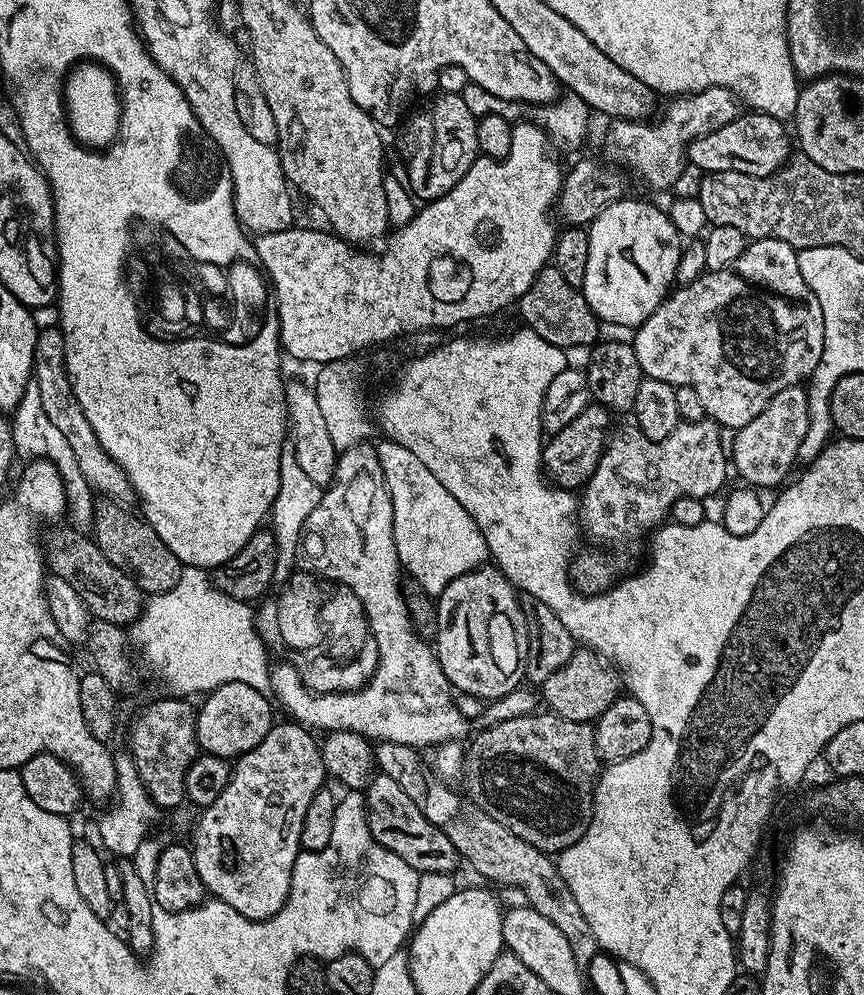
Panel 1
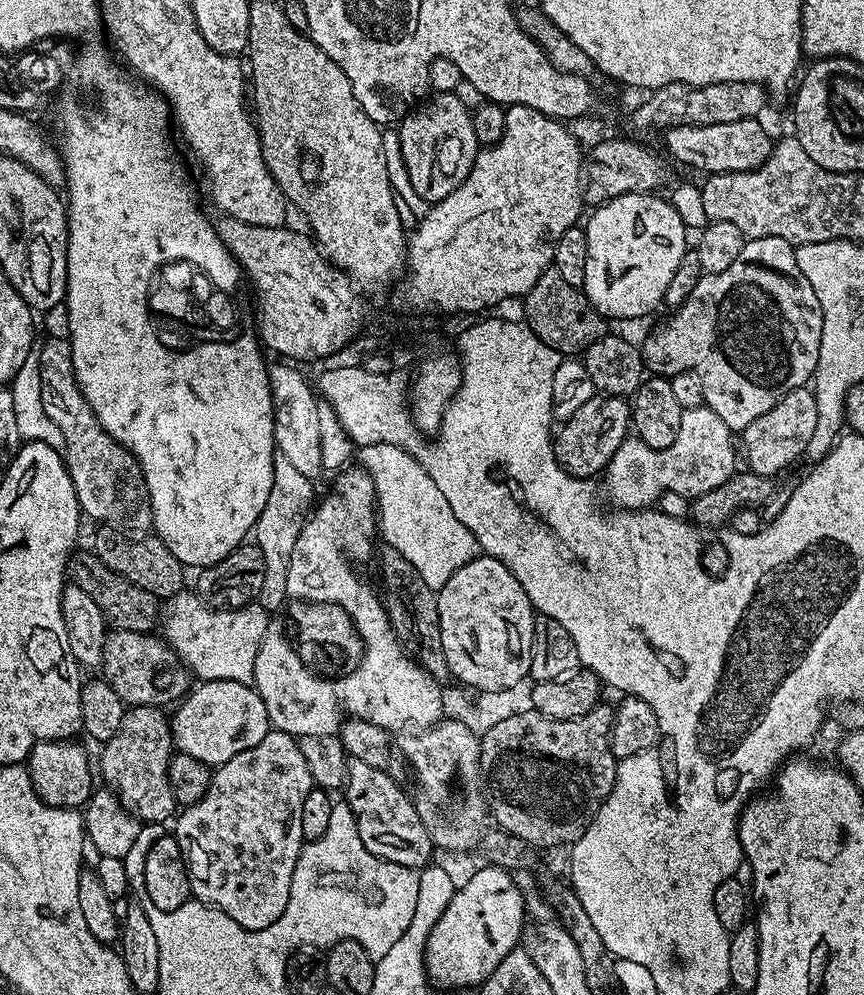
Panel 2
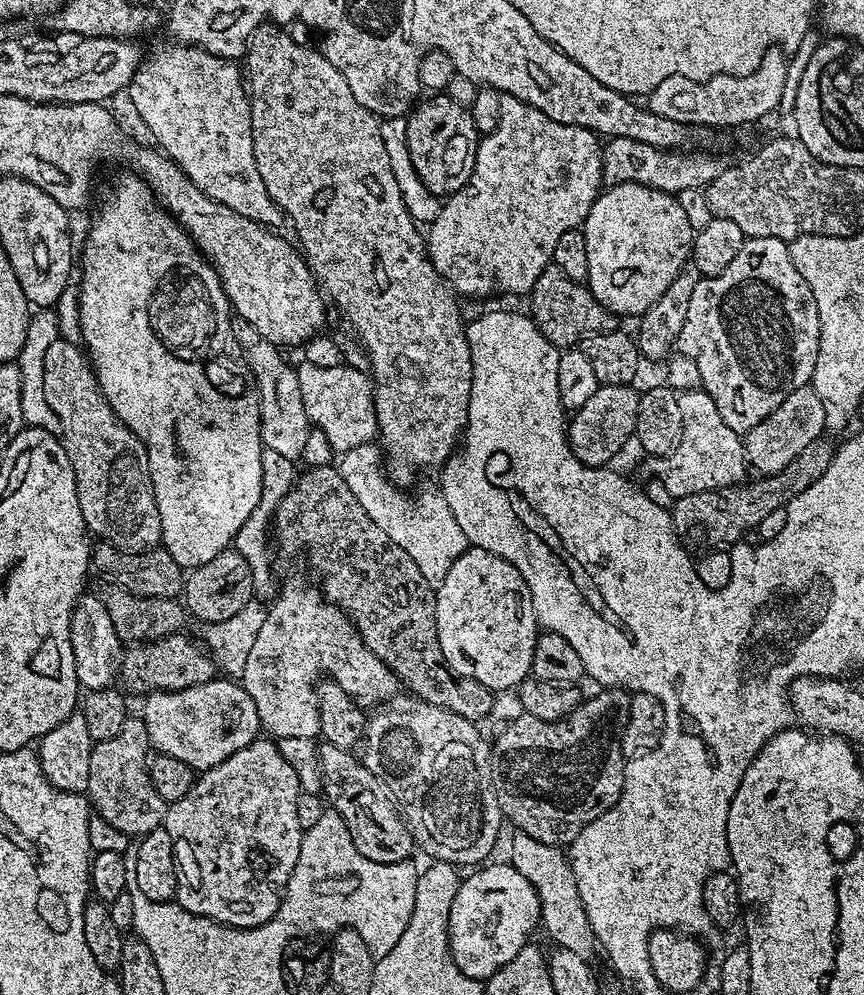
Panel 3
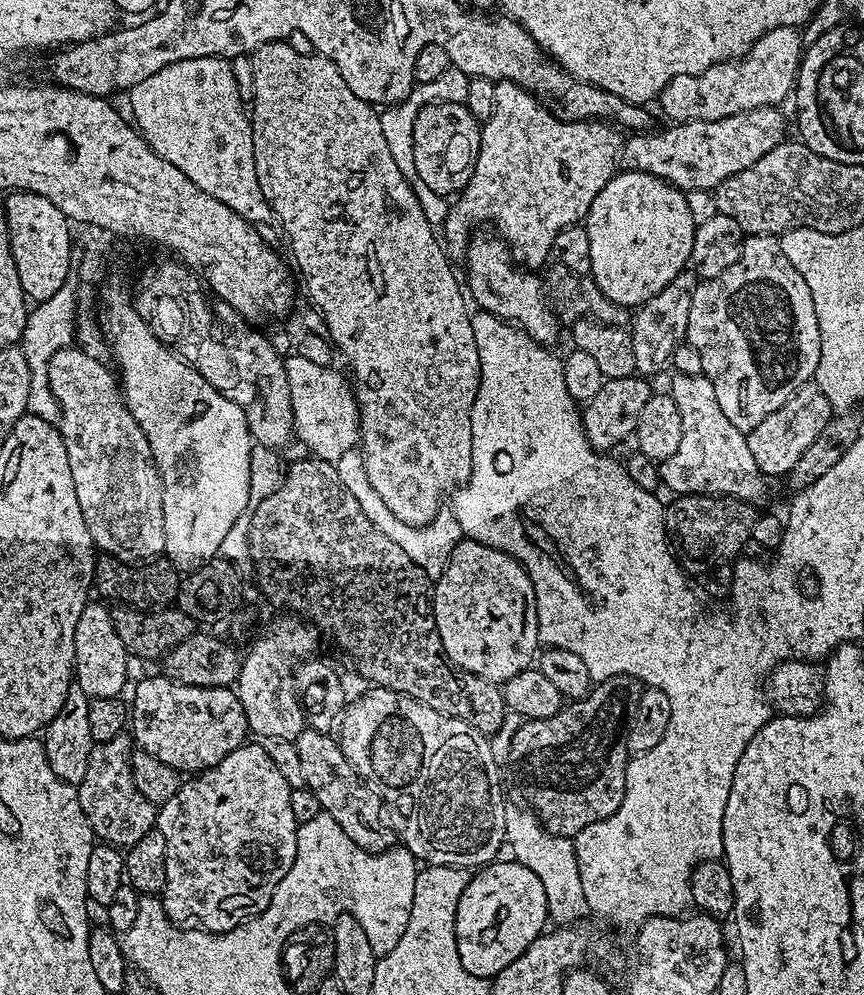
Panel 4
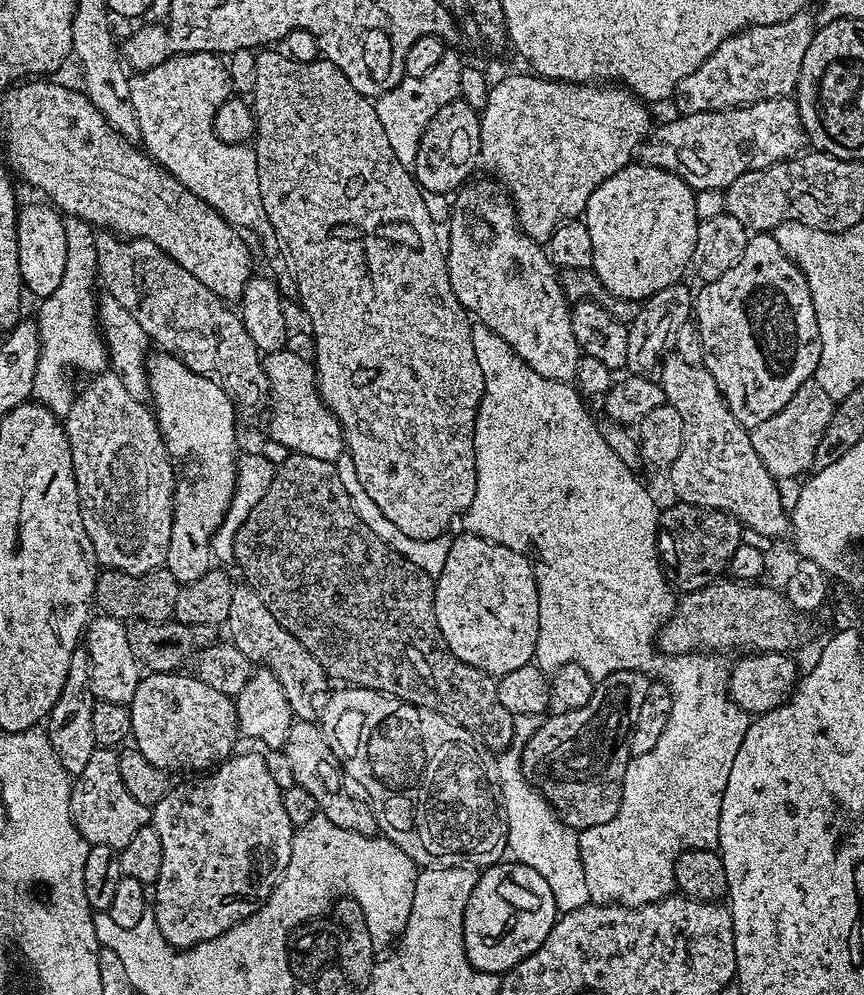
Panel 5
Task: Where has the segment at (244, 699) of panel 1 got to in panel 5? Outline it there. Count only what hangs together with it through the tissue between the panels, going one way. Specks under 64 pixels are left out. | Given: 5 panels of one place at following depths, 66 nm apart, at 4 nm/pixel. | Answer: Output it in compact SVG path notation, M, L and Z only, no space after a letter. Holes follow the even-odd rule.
M182 672L145 673L129 708L133 745L151 765L170 774L180 770L188 772L186 774L204 772L223 763L235 751L234 744L240 736L235 701L190 674L184 676Z

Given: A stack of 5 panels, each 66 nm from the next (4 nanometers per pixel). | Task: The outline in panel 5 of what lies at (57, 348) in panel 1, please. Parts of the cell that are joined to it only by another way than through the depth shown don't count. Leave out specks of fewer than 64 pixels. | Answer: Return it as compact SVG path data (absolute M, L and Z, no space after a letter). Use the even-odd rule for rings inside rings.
M105 370L89 380L92 381L84 389L75 393L73 404L62 420L70 442L82 522L101 569L113 568L135 576L146 574L155 568L163 568L170 550L172 499L178 479L174 461L164 446L151 407L144 400L136 400L134 394L122 386L115 372Z

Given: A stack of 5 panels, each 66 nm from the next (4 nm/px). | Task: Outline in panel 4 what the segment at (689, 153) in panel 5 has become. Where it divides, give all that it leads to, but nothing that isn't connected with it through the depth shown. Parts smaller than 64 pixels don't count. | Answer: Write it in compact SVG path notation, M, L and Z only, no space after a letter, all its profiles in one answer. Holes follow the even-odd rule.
M776 106L755 108L718 121L685 119L677 128L629 135L620 149L619 167L630 172L654 174L685 193L714 190L726 178L754 166L754 162L770 154L774 146L785 143L784 116L780 110Z

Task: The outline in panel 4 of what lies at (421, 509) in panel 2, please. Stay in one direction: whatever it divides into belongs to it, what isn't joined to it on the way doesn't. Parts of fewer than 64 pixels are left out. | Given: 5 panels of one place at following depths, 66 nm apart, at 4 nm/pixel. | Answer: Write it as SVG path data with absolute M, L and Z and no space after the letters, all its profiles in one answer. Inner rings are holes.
M359 447L342 454L342 458L335 461L335 466L342 486L346 486L346 490L350 494L354 494L354 498L358 498L358 506L362 506L366 518L370 518L370 522L374 522L374 526L378 526L378 530L382 530L382 534L386 534L386 538L394 538L394 542L398 542L398 546L402 546L402 550L406 550L406 554L410 554L410 558L414 562L418 562L418 566L422 566L422 570L428 575L429 580L436 581L442 574L442 570L446 570L446 562L450 558L454 546L458 546L458 542L462 538L455 511L451 507L444 506L426 526L421 528L406 526L406 522L398 522L398 518L394 518L390 514L390 510L386 510L382 498L378 498L378 494L374 494L374 486L370 486L364 473L364 453Z

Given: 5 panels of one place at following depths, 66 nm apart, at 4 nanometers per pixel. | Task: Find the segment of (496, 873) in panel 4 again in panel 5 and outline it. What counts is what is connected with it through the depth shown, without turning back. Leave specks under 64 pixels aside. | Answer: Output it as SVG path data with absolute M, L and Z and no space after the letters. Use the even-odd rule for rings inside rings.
M517 862L491 864L477 875L464 911L464 949L468 964L479 972L503 974L522 962L550 934L558 911L548 883L530 866Z

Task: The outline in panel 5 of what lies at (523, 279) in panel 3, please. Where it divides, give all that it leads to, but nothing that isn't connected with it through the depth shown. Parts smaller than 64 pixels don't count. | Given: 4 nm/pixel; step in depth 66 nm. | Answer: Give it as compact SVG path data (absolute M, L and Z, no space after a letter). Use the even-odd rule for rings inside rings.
M527 75L504 76L489 87L488 105L479 113L479 159L506 189L520 231L529 240L547 242L558 225L583 217L590 194L594 194L606 178L633 163L644 137L654 127L654 119L648 113L649 105L623 86L597 86L592 82L569 84Z

